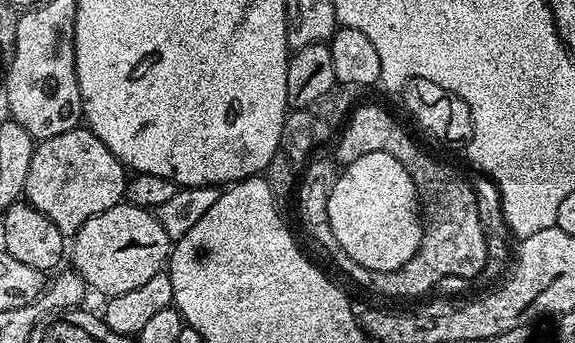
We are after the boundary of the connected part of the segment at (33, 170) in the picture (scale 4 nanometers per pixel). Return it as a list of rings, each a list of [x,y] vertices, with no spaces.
[[[79,128],[60,132],[60,136],[41,139],[35,145],[32,152],[32,165],[28,167],[28,180],[26,181],[25,201],[29,202],[32,208],[44,212],[56,228],[64,236],[73,236],[78,229],[94,216],[99,216],[108,208],[121,203],[126,198],[126,187],[128,185],[128,170],[122,165],[122,161],[88,128]]]

